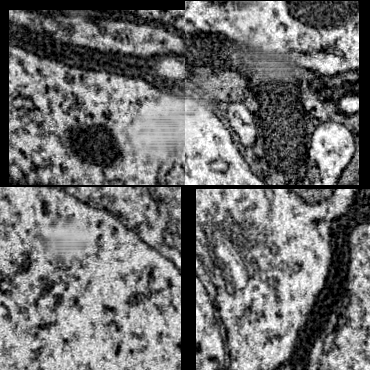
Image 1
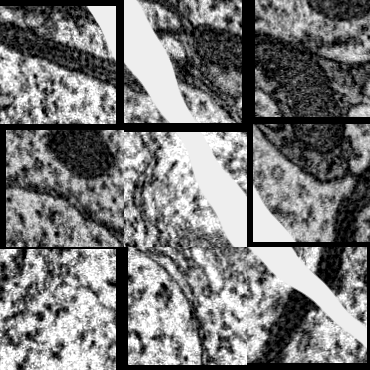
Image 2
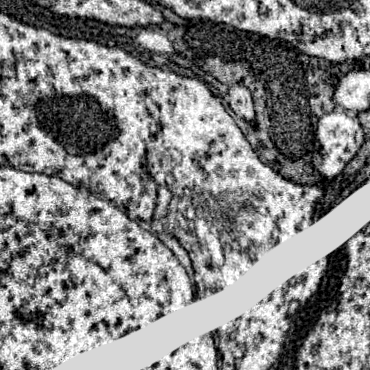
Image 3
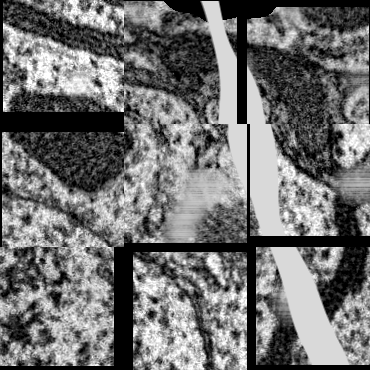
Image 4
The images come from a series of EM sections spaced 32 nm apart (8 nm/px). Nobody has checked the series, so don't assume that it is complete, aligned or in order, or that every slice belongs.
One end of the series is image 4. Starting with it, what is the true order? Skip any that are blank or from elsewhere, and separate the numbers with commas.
4, 3, 2, 1

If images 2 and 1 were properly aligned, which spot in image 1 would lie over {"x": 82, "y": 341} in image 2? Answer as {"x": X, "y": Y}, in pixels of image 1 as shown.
{"x": 95, "y": 334}

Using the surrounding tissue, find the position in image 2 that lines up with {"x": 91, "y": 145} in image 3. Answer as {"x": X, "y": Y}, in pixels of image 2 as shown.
{"x": 93, "y": 173}

